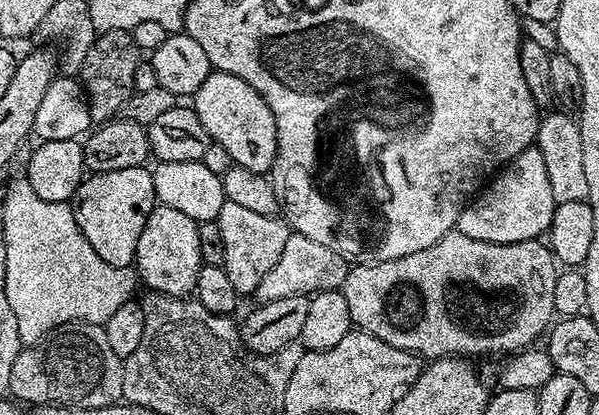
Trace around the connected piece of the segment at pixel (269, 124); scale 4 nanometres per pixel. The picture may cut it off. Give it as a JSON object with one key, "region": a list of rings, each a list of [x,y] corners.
{"region":[[[214,71],[206,83],[202,83],[202,87],[192,94],[190,108],[196,112],[198,119],[202,119],[202,127],[206,127],[209,138],[230,151],[233,163],[255,173],[267,174],[271,170],[278,151],[274,111],[270,111],[266,99],[262,99],[262,95],[258,95],[246,79]]]}

